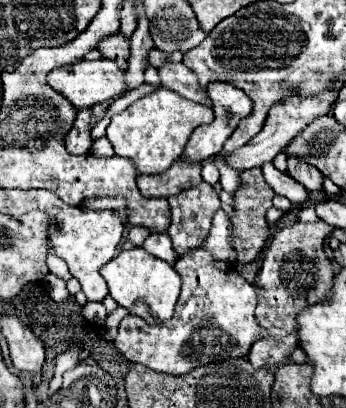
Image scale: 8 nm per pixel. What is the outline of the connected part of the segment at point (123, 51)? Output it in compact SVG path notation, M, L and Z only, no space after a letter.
M122 34L104 38L98 48L102 50L104 58L118 60L118 64L120 64L122 68L126 68L126 60L128 60L128 56L130 56L130 40L122 38Z

